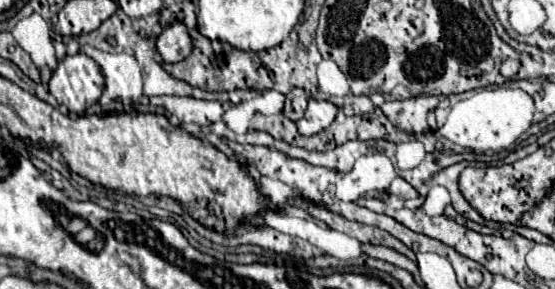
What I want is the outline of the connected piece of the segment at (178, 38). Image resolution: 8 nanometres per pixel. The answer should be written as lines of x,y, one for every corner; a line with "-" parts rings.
175,23
163,29
157,37
157,51
165,63
179,63
191,53
191,37
183,23

